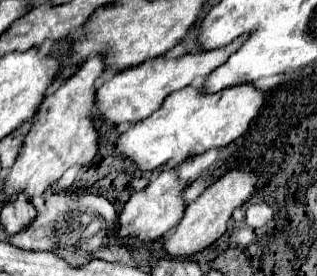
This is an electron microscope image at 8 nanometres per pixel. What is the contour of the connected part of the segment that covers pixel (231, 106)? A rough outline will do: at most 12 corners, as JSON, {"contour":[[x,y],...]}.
{"contour":[[190,85],[116,137],[140,171],[226,147],[258,115],[252,85]]}

